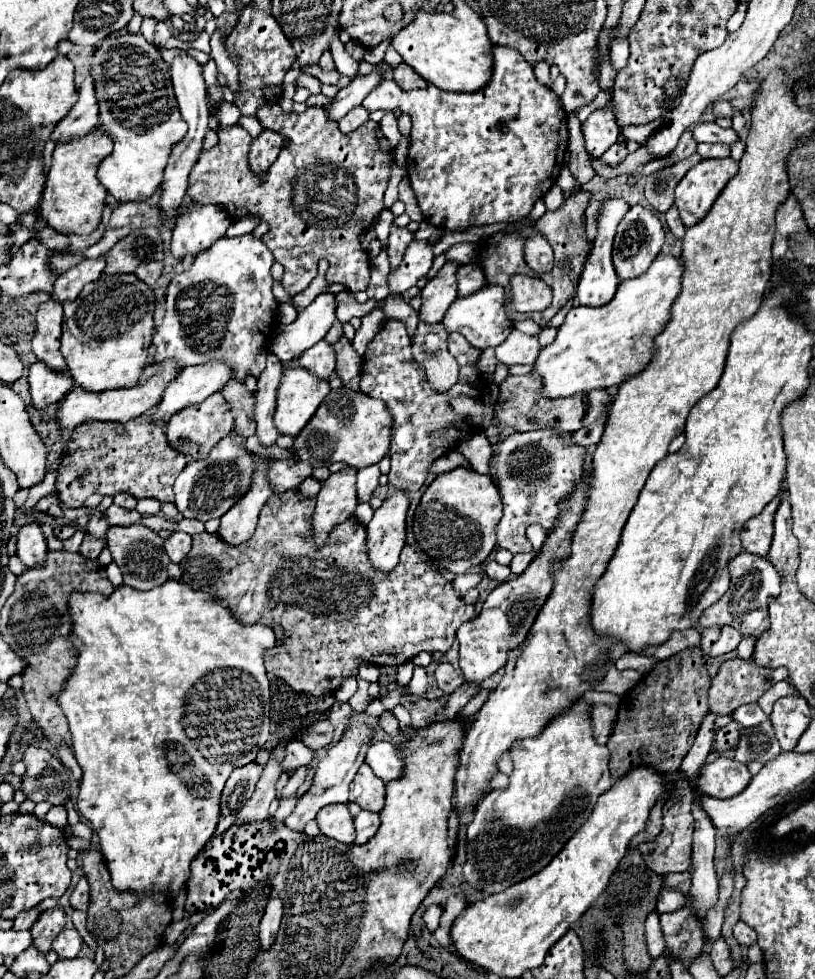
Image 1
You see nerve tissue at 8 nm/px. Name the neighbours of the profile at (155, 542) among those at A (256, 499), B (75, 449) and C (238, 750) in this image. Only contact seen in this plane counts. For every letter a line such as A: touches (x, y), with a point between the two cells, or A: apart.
A: apart
B: apart
C: touches (145, 590)

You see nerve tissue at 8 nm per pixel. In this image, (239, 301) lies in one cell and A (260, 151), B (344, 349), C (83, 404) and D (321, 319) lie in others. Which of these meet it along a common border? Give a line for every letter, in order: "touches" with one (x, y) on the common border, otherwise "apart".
A: apart
B: apart
C: touches (167, 360)
D: touches (273, 336)

